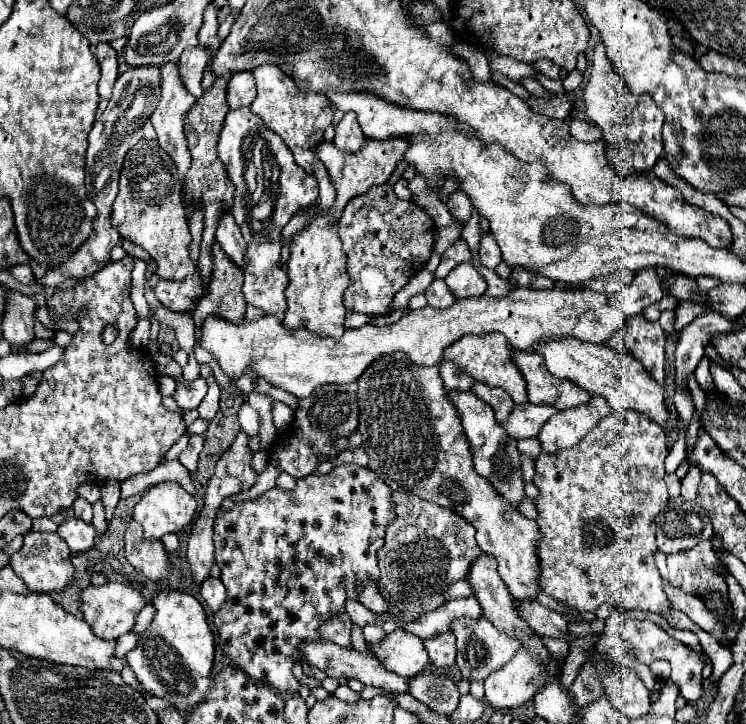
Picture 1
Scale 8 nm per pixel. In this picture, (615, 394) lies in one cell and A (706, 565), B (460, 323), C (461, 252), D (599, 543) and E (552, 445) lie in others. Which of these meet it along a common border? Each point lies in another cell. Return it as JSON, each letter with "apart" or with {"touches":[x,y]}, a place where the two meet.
{"A":"apart","B":{"touches":[569,336]},"C":"apart","D":{"touches":[639,413]},"E":{"touches":[603,398]}}

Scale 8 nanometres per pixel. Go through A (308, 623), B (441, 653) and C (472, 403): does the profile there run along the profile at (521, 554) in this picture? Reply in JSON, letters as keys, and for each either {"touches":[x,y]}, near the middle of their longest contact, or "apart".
{"A":{"touches":[380,477]},"B":"apart","C":{"touches":[472,456]}}

